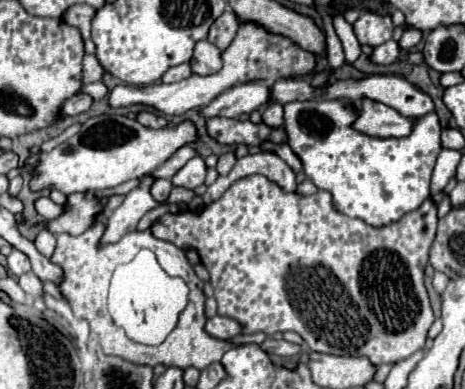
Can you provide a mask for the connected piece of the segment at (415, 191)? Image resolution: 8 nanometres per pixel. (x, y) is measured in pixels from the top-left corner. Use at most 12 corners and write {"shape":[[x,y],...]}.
{"shape":[[348,99],[284,105],[288,145],[338,211],[382,227],[420,207],[432,111],[402,139]]}

